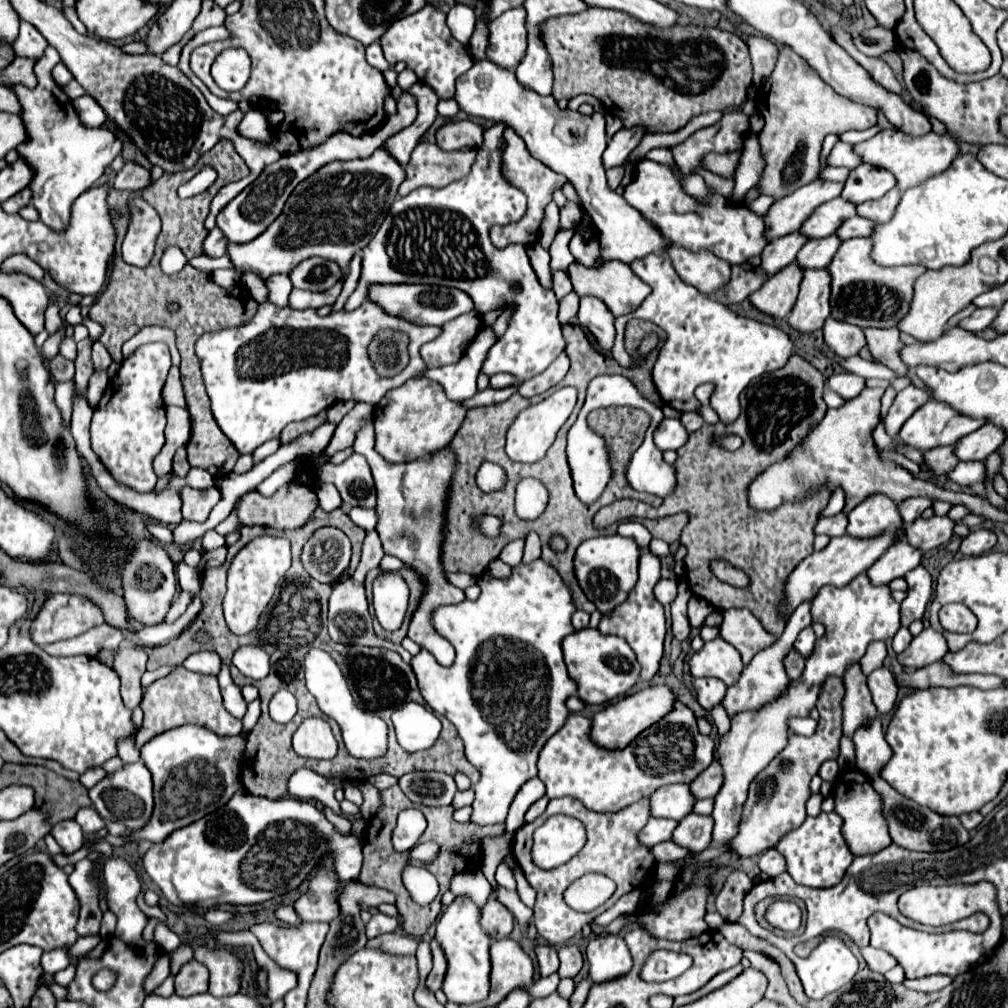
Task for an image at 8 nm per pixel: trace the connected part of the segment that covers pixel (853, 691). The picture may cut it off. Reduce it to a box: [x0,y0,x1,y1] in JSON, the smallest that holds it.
[843,664,877,736]

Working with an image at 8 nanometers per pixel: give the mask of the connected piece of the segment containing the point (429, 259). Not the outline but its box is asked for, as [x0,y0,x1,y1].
[343,124,565,380]

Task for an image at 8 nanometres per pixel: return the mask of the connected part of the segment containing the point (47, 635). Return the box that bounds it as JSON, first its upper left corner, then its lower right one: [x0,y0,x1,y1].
[29,594,103,646]

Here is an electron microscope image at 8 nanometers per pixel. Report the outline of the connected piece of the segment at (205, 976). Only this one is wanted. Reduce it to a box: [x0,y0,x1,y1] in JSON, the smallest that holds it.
[175,960,209,996]

